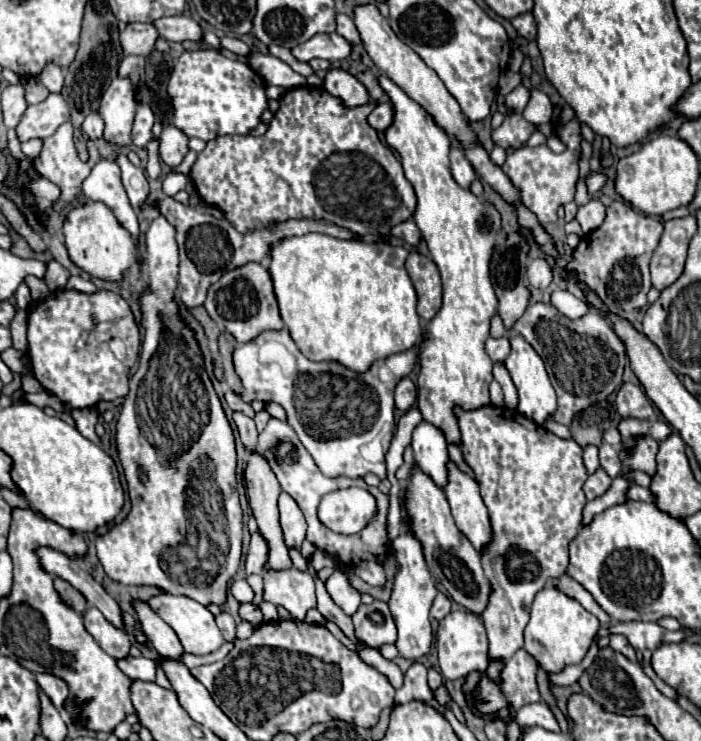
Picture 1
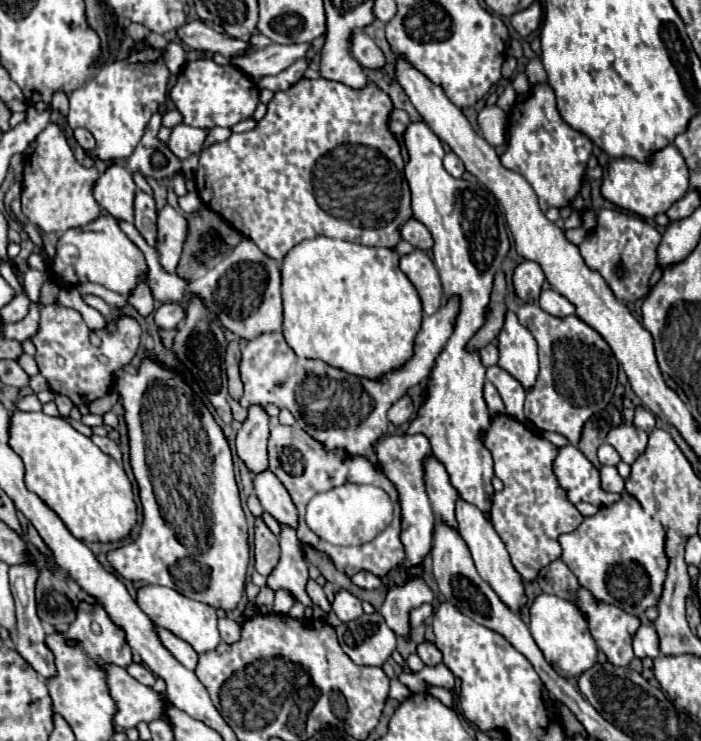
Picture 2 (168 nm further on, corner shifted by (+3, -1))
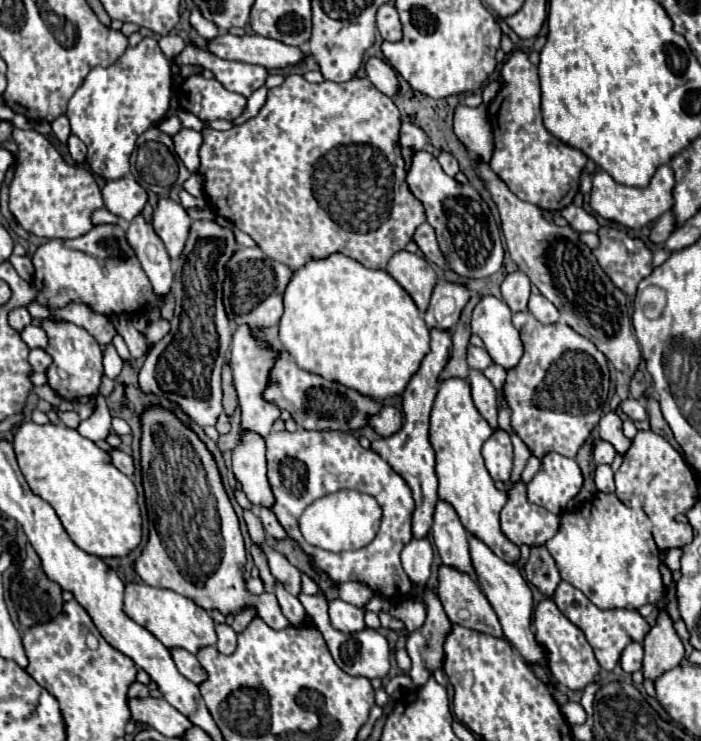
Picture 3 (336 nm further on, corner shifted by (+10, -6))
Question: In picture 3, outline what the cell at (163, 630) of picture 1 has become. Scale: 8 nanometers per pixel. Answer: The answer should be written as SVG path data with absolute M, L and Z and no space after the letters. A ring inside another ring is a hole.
M170 648L170 654L182 676L186 676L194 684L200 684L204 680L204 668L200 666L200 662L196 660L194 654L190 654L182 648Z

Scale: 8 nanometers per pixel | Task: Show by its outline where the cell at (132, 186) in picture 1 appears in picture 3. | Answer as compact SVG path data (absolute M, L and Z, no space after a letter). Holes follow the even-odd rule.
M138 214L128 224L126 238L128 238L128 244L134 248L136 258L142 264L144 272L148 274L148 278L154 286L154 294L166 296L172 286L174 274L170 268L168 252L164 250L164 244L160 242L158 234L154 232L152 222L148 222L142 214Z

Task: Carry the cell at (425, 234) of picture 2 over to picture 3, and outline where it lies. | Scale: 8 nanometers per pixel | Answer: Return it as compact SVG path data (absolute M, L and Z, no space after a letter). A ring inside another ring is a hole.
M426 222L420 224L412 236L412 240L418 244L418 248L422 250L422 254L426 256L428 262L436 264L436 266L446 266L444 262L444 256L440 254L440 248L438 248L438 242L436 242L436 234L432 230L432 226L428 226Z

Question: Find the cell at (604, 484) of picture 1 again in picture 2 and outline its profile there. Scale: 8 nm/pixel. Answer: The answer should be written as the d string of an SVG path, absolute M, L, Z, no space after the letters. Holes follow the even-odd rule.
M603 465L601 467L601 485L605 491L611 491L611 493L621 493L623 491L623 479L621 475L617 473L617 467L609 467L609 465Z

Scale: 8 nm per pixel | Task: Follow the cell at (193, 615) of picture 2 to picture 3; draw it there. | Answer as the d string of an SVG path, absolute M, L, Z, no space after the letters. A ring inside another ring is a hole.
M126 584L124 612L140 626L150 630L166 648L184 648L196 654L200 648L216 644L214 620L210 614L196 606L192 600L166 588L152 588L146 584Z

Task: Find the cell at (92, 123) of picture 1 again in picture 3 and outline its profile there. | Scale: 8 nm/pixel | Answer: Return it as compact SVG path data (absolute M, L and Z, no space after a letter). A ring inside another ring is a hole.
M74 134L68 138L68 148L70 148L70 156L72 156L78 164L82 164L82 162L86 160L86 146L84 146L84 142L80 142L80 138L76 138Z

